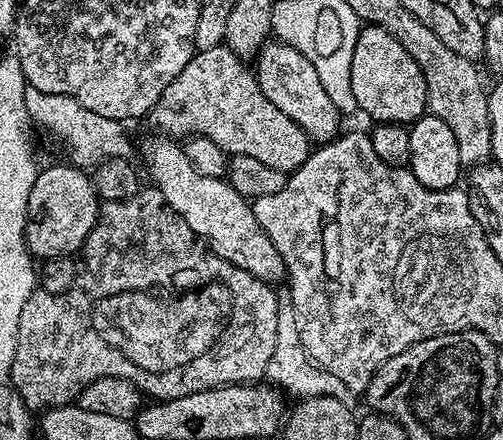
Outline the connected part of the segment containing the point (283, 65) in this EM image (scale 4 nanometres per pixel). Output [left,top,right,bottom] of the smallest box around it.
[256,41,343,145]

